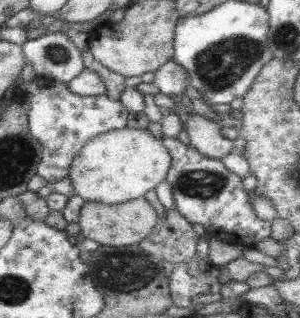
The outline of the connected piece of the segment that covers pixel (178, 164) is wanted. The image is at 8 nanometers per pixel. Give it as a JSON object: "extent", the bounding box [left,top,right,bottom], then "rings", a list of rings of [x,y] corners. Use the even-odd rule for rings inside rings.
{"extent":[163,137,270,247],"rings":[[[163,137],[173,166],[166,180],[172,186],[177,210],[192,224],[201,223],[204,234],[232,246],[256,247],[257,242],[270,236],[270,222],[257,218],[252,205],[247,202],[247,192],[241,188],[241,177],[227,170],[219,159],[209,158],[183,144],[175,137]]]}

